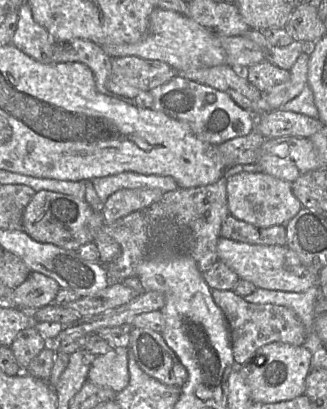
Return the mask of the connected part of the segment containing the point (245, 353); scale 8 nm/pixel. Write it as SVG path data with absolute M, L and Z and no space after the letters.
M211 290L215 304L223 311L228 323L236 365L242 365L259 348L275 342L301 346L306 340L306 330L296 313L284 306L246 302L232 290Z

